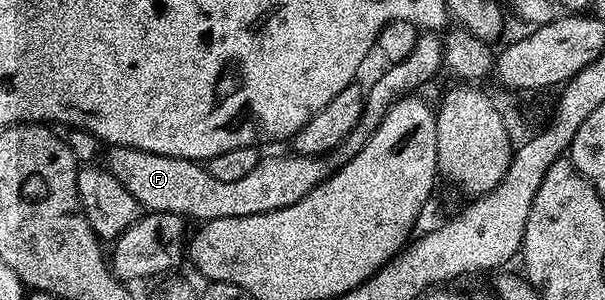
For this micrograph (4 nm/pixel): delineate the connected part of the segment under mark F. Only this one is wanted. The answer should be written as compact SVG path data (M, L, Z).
M433 29L422 30L415 41L415 49L411 49L411 53L407 58L398 63L388 64L384 68L386 71L370 87L367 87L365 91L365 111L361 114L361 119L355 125L355 129L351 129L349 136L338 147L334 147L332 151L322 156L298 155L296 153L269 155L266 159L264 156L258 158L255 169L251 169L251 173L246 173L240 181L215 181L215 177L211 177L208 166L202 165L200 162L192 159L167 157L163 154L147 153L146 150L129 146L112 146L108 150L110 152L106 152L105 158L107 157L107 161L105 161L105 165L108 171L135 197L137 203L140 203L142 208L150 212L169 212L188 217L190 220L193 218L197 219L196 221L204 221L218 219L219 217L251 217L255 213L271 213L275 209L287 209L287 205L295 205L295 201L307 197L307 193L311 193L311 189L315 189L324 179L328 179L344 163L351 161L351 157L355 157L355 153L359 153L359 149L363 149L363 145L367 145L371 133L375 133L375 129L379 129L383 117L389 112L395 100L399 96L416 92L421 89L417 87L431 82L436 77L437 70L439 72L442 70L444 61L445 45L442 36Z

